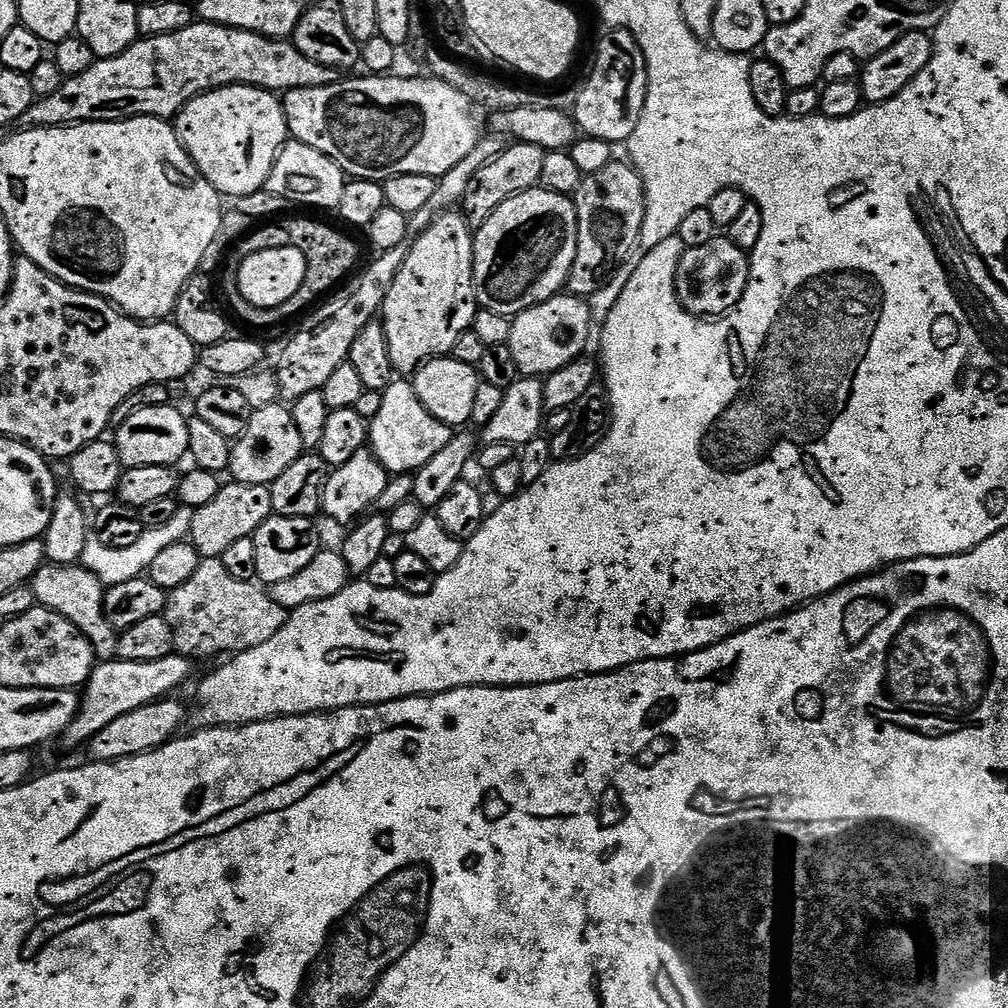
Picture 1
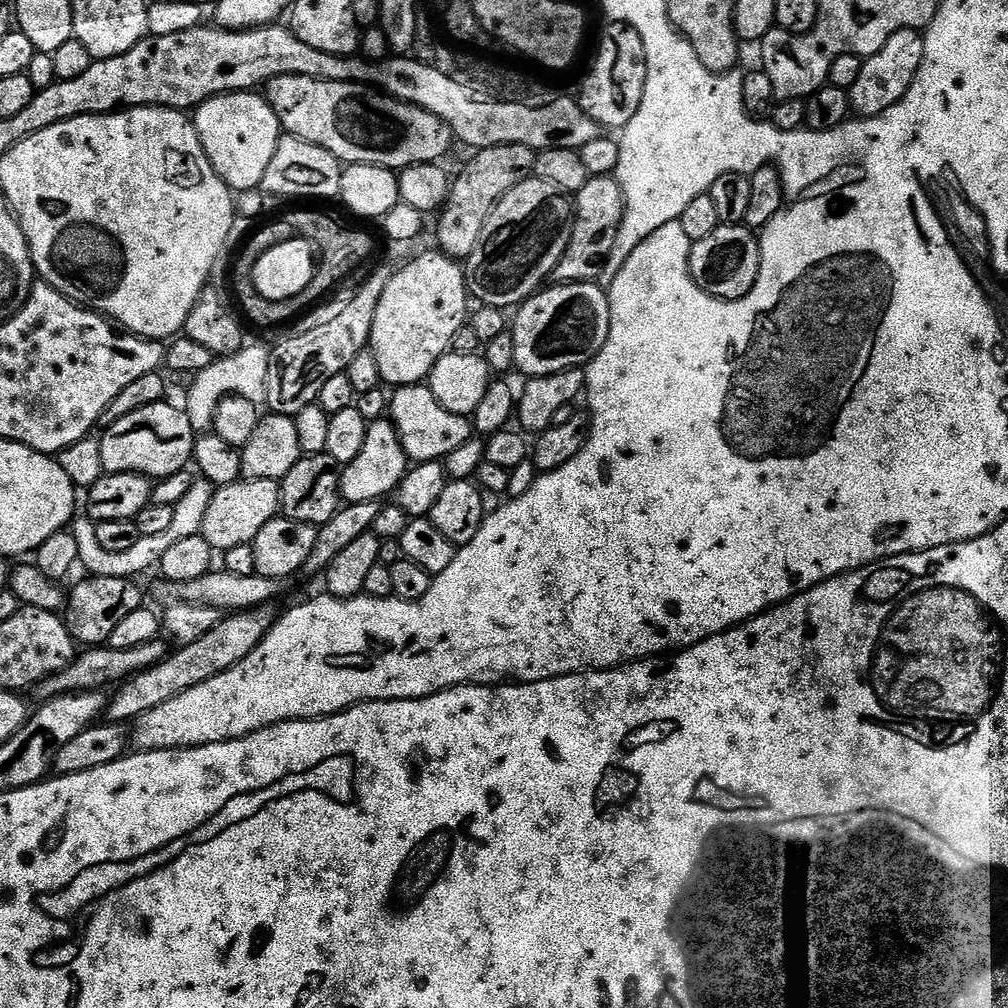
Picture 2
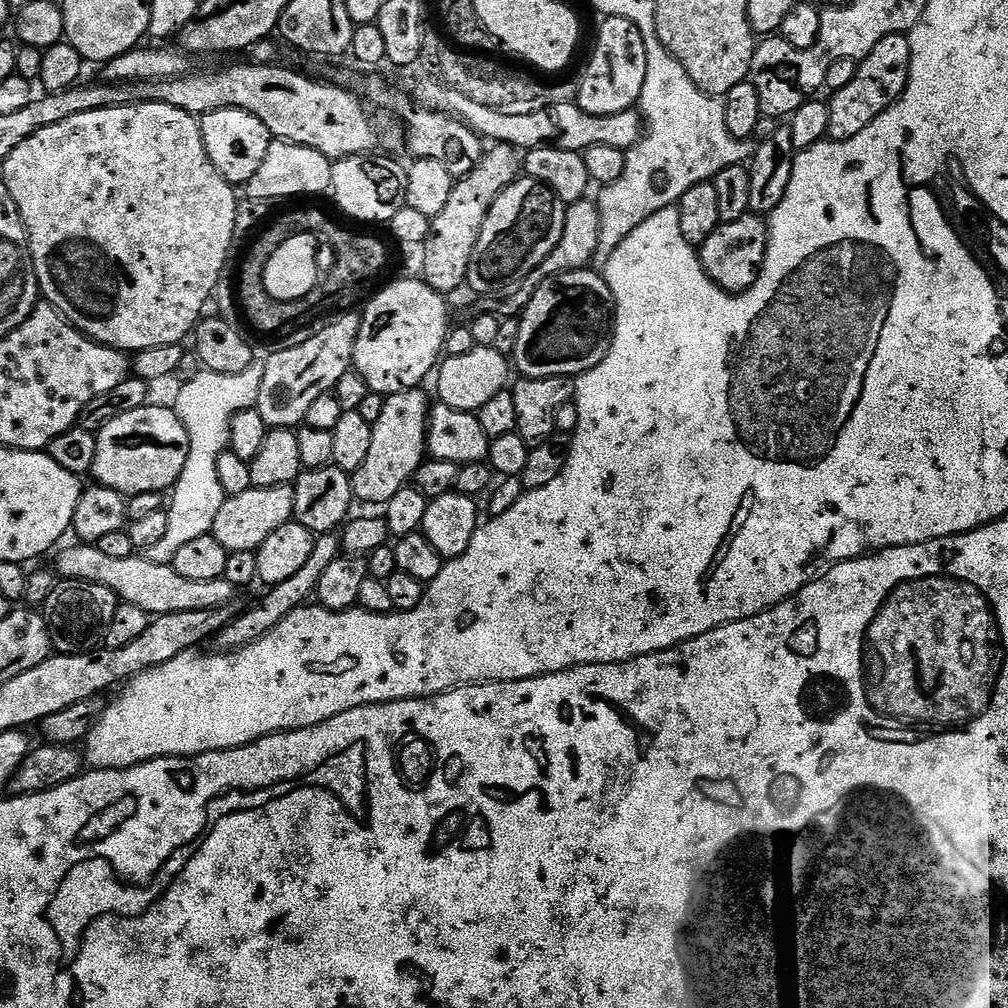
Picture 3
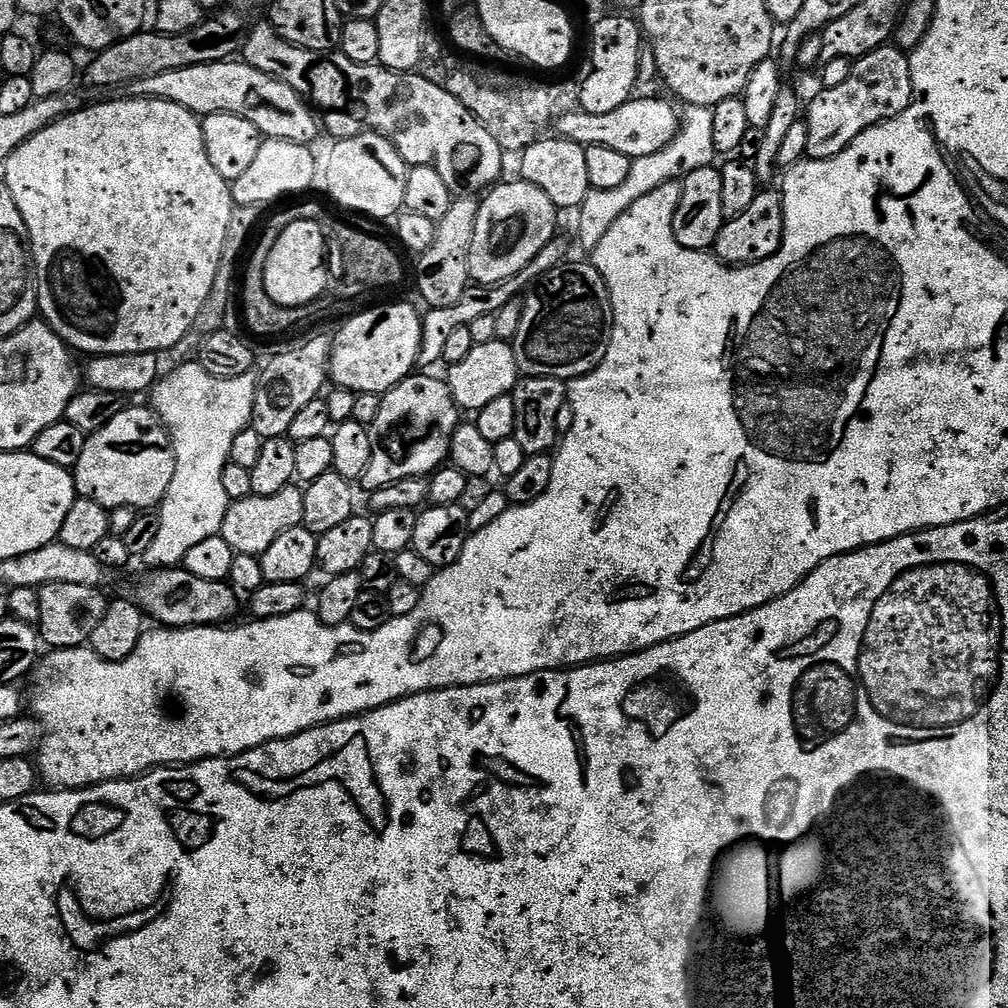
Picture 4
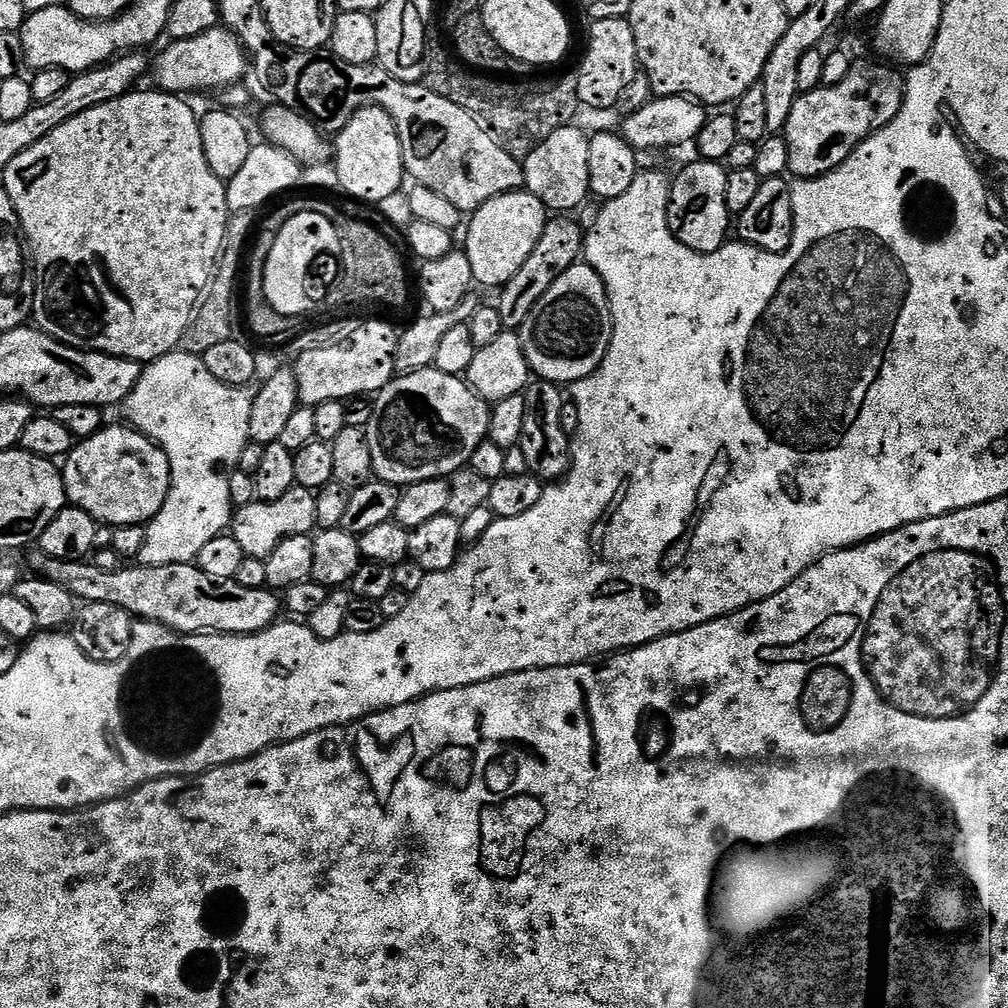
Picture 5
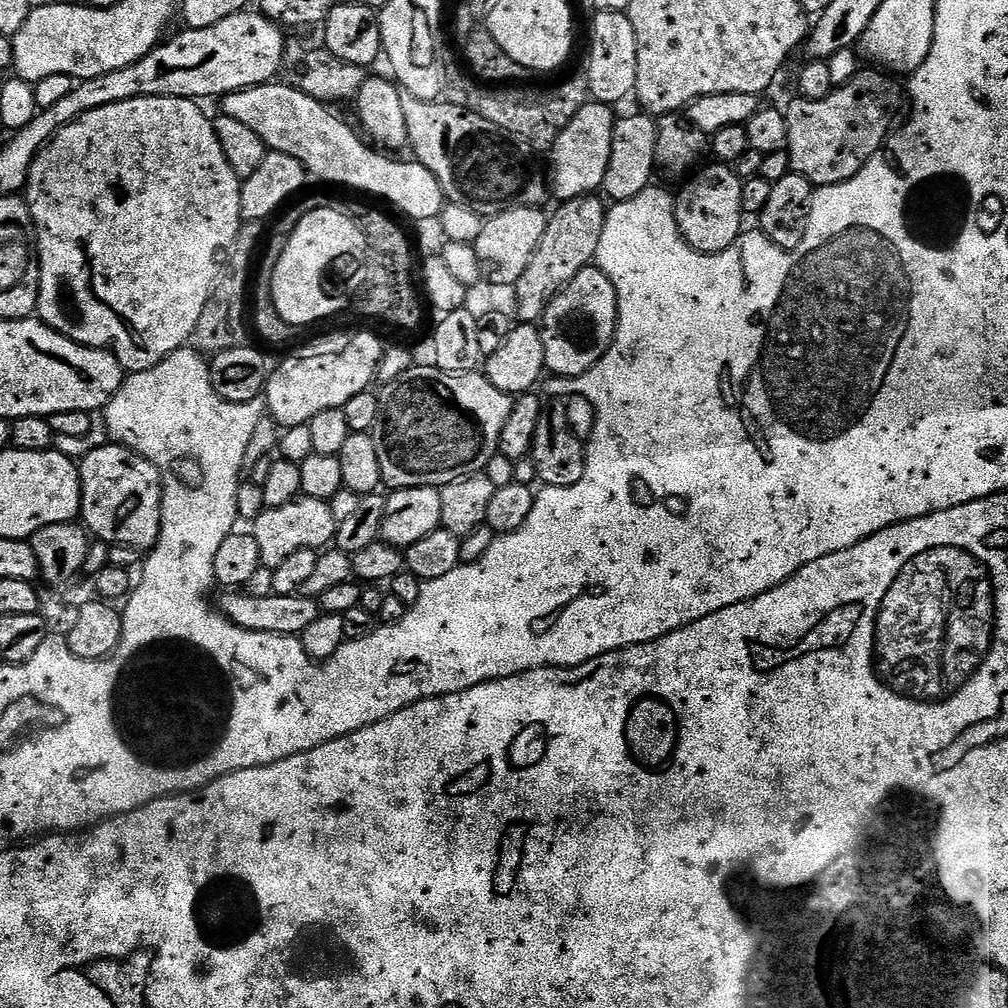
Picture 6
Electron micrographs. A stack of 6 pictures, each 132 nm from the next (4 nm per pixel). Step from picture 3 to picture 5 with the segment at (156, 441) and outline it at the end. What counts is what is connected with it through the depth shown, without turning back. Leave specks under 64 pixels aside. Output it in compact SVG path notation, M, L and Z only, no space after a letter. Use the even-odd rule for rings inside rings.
M131 426L123 427L101 428L98 434L79 441L73 447L72 453L65 456L62 461L62 475L68 504L86 510L86 514L96 519L97 525L108 525L112 528L135 524L147 525L149 520L156 517L158 510L162 510L168 492L172 488L172 471L168 455L156 445L156 441L143 436L138 429Z

